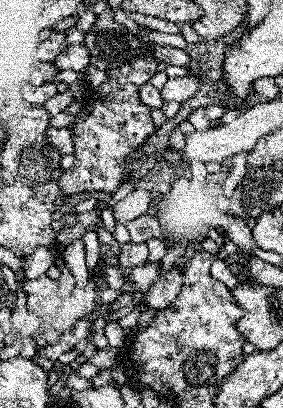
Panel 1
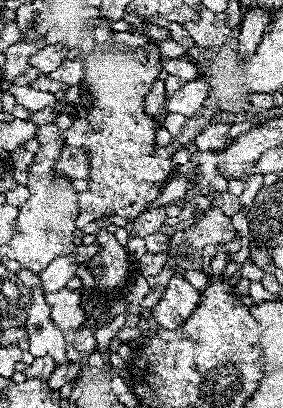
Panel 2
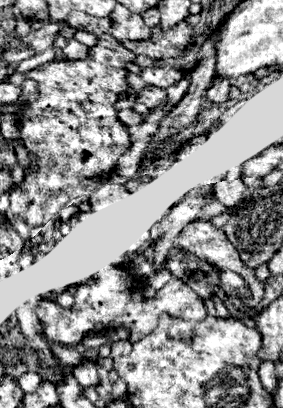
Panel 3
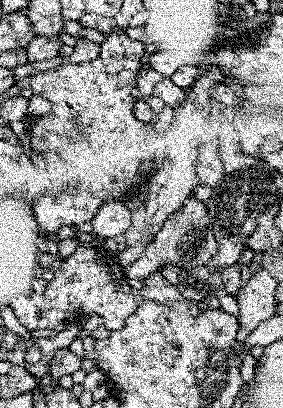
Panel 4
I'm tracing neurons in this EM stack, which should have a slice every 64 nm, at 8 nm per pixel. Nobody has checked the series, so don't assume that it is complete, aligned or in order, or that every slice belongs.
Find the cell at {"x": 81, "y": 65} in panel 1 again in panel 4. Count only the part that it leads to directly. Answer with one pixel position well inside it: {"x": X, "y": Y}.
{"x": 13, "y": 110}

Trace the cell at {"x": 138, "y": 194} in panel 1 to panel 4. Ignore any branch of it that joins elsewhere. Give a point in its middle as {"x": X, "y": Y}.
{"x": 115, "y": 218}

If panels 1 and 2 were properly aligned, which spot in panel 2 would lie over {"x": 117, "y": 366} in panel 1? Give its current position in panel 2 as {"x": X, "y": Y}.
{"x": 131, "y": 381}

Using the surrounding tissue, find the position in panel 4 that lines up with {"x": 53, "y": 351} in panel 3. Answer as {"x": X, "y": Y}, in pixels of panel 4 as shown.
{"x": 28, "y": 338}

